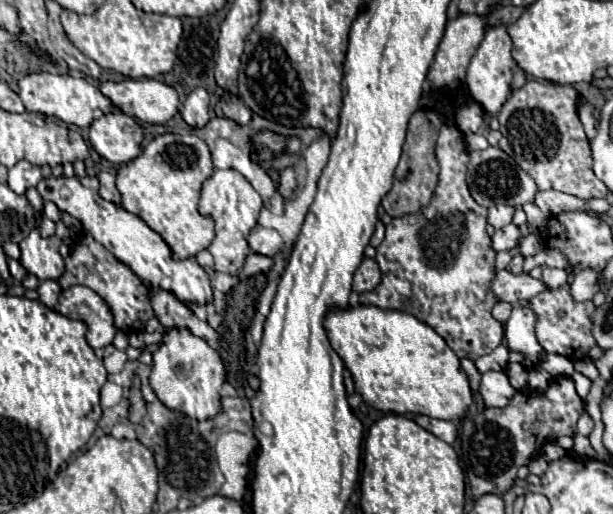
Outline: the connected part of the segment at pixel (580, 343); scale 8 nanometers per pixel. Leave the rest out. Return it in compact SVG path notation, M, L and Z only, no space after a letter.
M568 284L560 286L554 292L540 292L528 302L528 308L536 316L536 338L540 340L540 346L550 352L550 354L560 354L570 360L578 360L580 350L582 358L586 358L588 350L596 344L592 336L592 320L590 314L594 312L595 305L590 300L588 302L574 302L568 292Z

